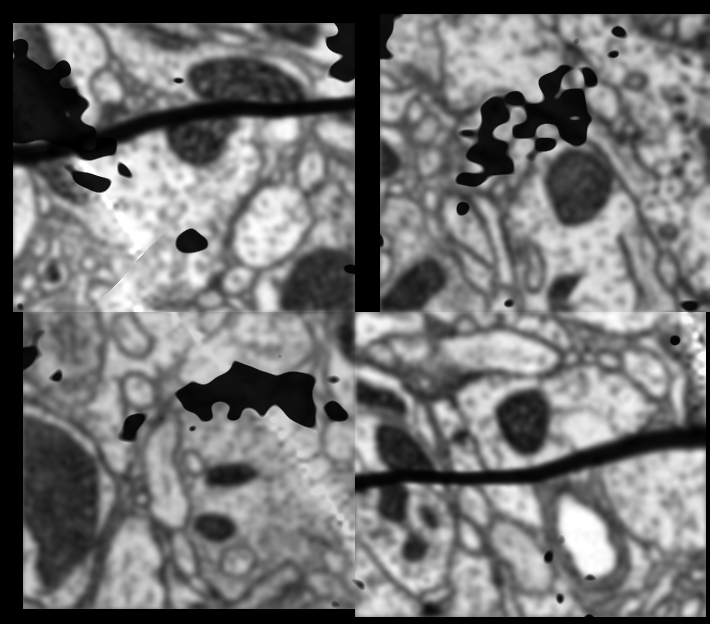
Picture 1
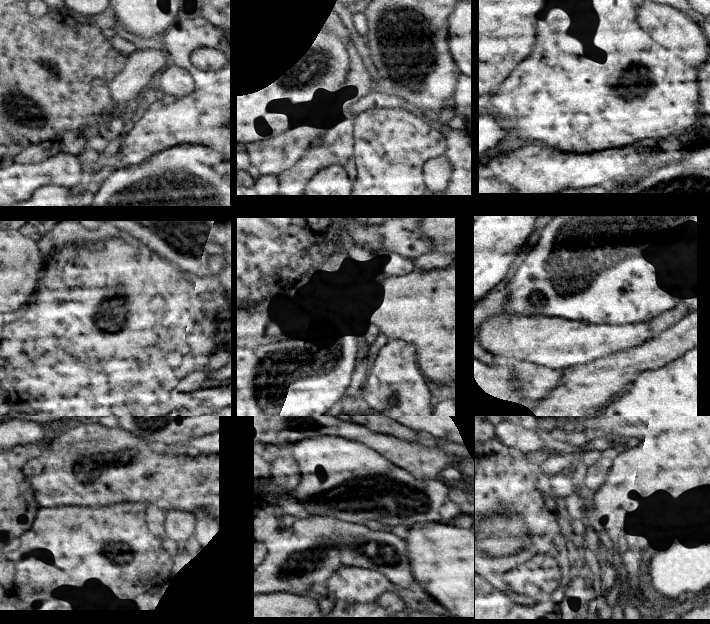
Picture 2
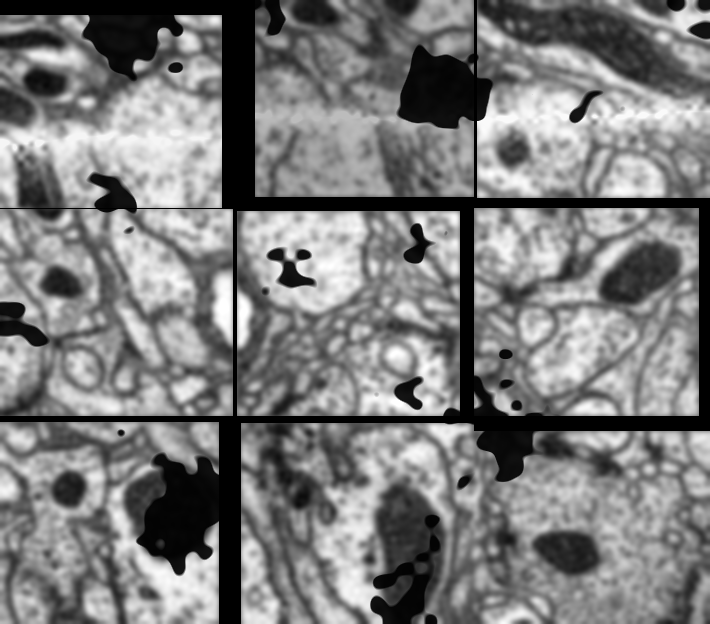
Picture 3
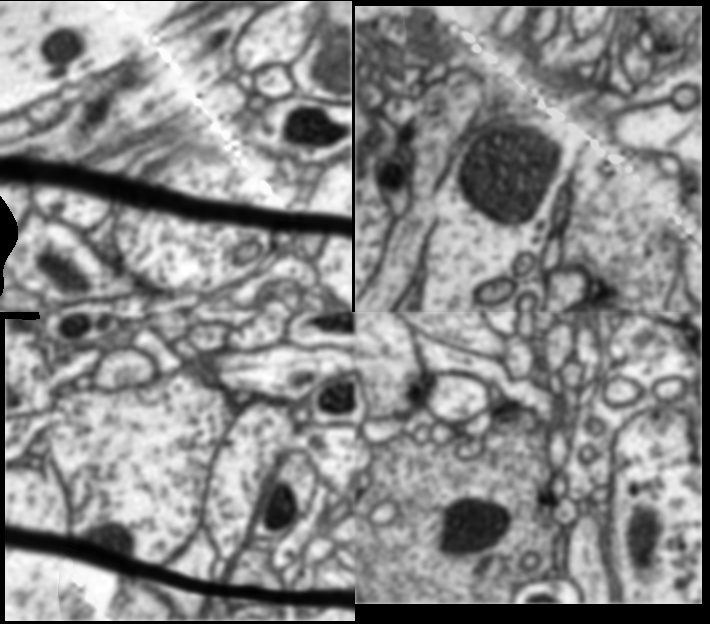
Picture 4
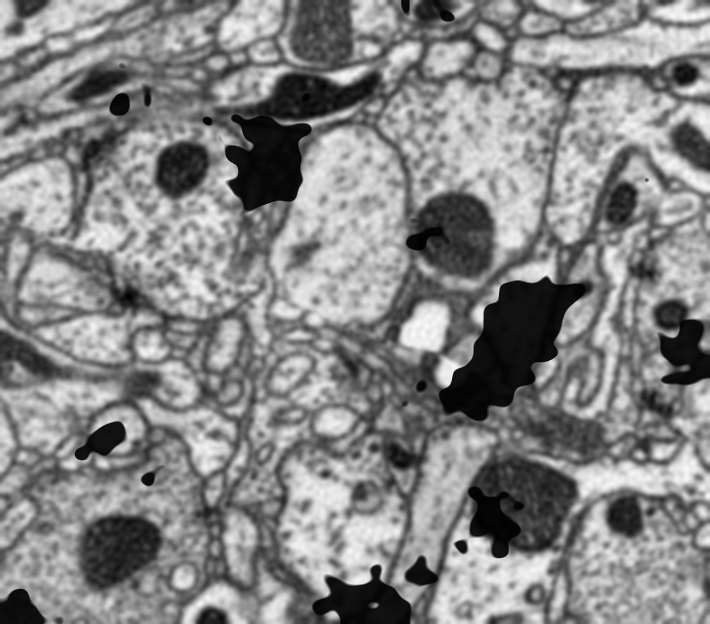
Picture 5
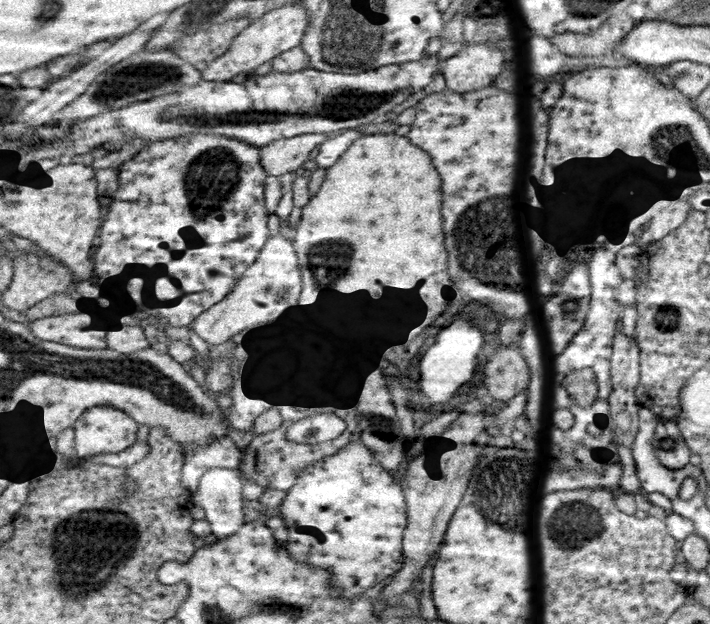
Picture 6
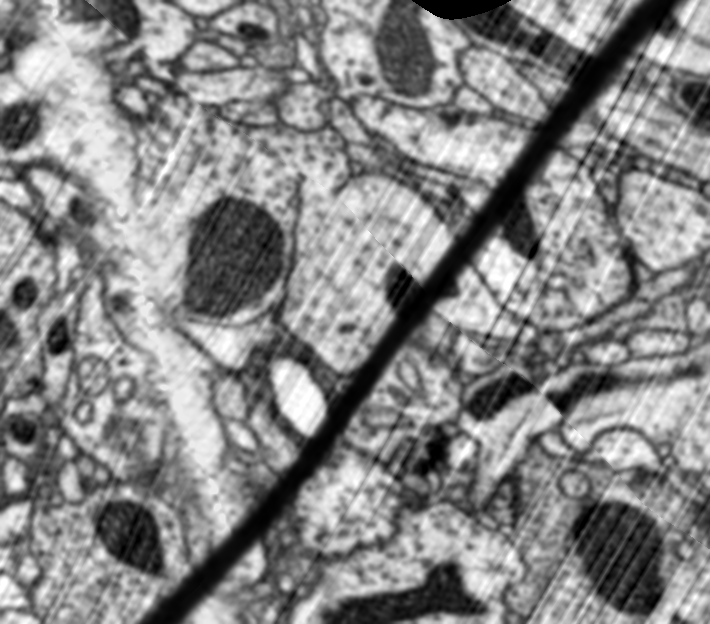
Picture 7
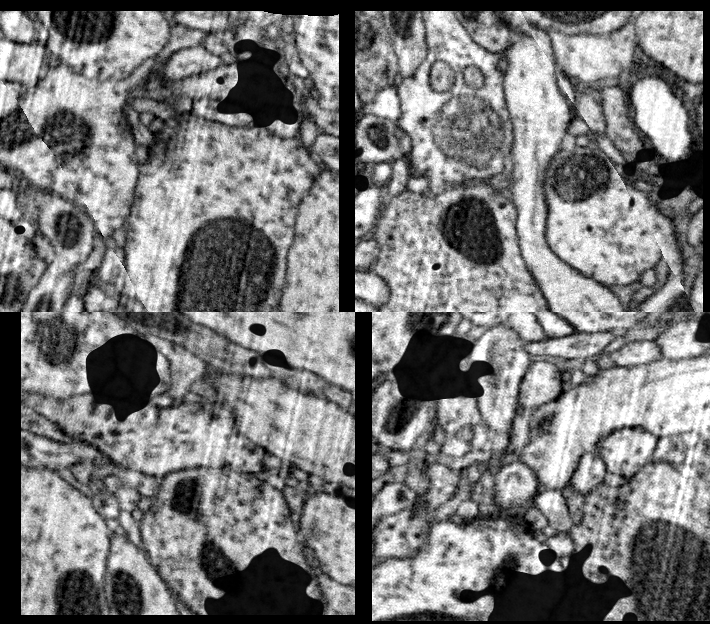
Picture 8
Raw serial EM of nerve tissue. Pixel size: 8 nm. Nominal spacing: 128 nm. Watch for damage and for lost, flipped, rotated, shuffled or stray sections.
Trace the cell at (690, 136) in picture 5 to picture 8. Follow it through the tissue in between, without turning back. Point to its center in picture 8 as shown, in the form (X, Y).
(60, 150)

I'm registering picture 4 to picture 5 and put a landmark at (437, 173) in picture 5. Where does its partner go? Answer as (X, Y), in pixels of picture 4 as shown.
(92, 491)

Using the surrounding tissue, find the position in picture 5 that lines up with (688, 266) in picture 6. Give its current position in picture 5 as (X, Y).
(683, 260)

